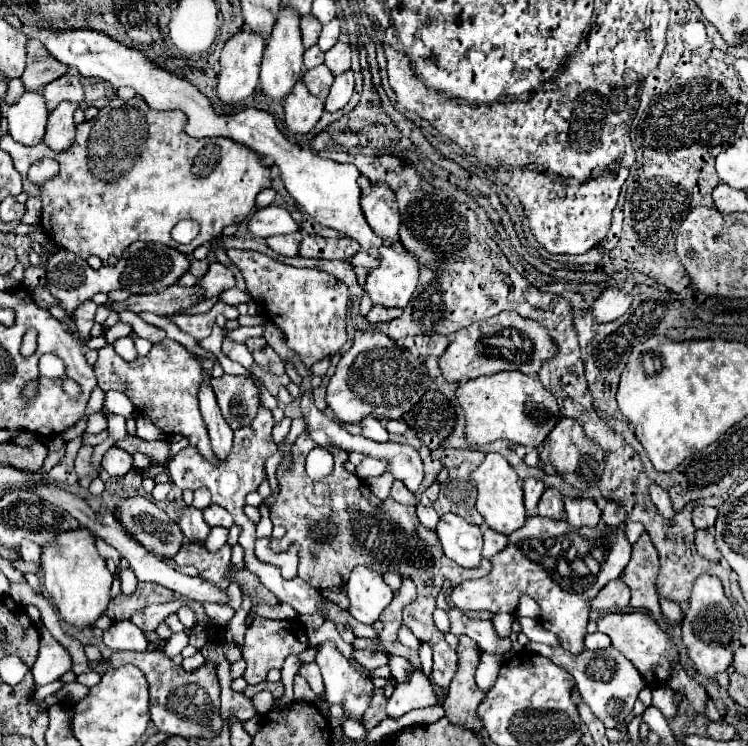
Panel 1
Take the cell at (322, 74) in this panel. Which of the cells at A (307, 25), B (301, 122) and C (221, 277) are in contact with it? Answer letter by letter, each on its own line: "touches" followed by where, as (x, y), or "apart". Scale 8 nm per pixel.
A: apart
B: touches (310, 91)
C: apart

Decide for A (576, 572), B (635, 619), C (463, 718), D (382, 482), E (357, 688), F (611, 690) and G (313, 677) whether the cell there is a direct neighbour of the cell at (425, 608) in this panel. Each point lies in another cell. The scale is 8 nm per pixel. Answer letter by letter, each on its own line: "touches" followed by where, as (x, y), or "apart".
A: touches (476, 578)
B: apart
C: touches (456, 668)
D: touches (374, 493)
E: apart
F: apart
G: apart

